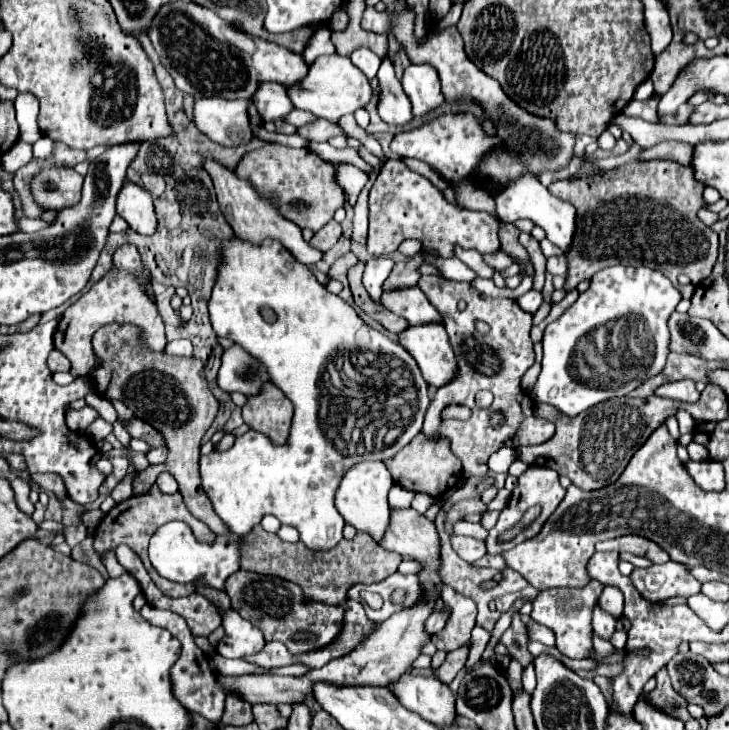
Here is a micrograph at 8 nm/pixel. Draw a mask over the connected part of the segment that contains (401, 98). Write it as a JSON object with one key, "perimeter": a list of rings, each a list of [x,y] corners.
{"perimeter":[[[388,57],[382,59],[376,77],[380,79],[380,87],[382,87],[378,115],[388,125],[408,125],[414,119],[410,99],[406,97],[400,81],[394,77],[394,67]]]}

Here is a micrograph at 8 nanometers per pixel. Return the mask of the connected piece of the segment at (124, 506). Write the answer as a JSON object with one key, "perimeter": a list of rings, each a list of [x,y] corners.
{"perimeter":[[[154,483],[148,493],[144,493],[144,495],[132,495],[130,499],[126,499],[126,501],[122,501],[122,503],[114,505],[114,509],[102,517],[102,521],[100,521],[100,525],[96,527],[96,533],[94,533],[94,551],[102,557],[106,551],[114,551],[118,545],[128,545],[132,551],[138,553],[138,557],[142,559],[144,567],[148,569],[152,581],[156,583],[156,587],[158,587],[164,595],[168,595],[168,597],[186,597],[186,595],[190,595],[190,593],[196,591],[194,583],[188,583],[188,585],[186,585],[186,583],[170,583],[168,579],[162,579],[162,577],[154,571],[154,567],[152,567],[152,563],[150,563],[150,559],[148,559],[148,541],[150,541],[150,537],[154,535],[154,531],[156,531],[160,525],[170,523],[170,521],[184,521],[184,523],[188,523],[190,529],[194,531],[194,537],[196,537],[198,541],[212,543],[214,537],[216,537],[202,521],[198,521],[198,519],[186,509],[186,505],[184,505],[180,493],[166,495],[166,493],[162,493],[162,491],[158,489],[158,485]]]}

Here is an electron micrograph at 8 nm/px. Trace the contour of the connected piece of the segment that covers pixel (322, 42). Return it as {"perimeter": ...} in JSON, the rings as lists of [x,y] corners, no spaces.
{"perimeter":[[[322,27],[322,29],[318,29],[314,35],[312,35],[312,39],[308,41],[308,45],[306,45],[306,49],[304,49],[304,57],[306,57],[306,61],[308,63],[312,63],[314,59],[318,59],[320,55],[334,55],[336,51],[334,51],[334,47],[332,47],[332,41],[330,41],[330,29],[326,29],[326,27]]]}

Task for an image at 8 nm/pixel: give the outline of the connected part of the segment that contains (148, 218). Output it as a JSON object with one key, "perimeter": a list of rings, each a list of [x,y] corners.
{"perimeter":[[[126,181],[118,197],[118,215],[130,225],[132,231],[140,235],[154,235],[158,229],[158,219],[154,211],[152,197],[146,189]]]}

